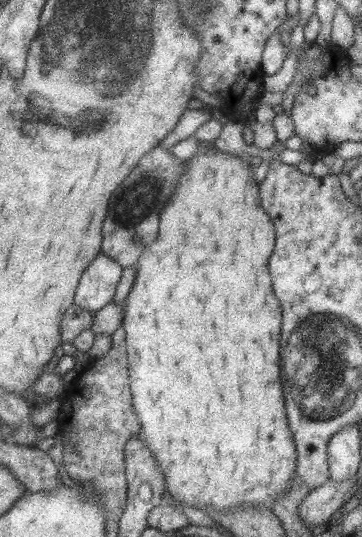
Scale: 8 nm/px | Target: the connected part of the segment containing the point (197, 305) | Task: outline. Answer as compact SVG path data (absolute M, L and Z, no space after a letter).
M207 150L201 153L197 153L192 158L186 160L185 173L179 176L179 183L177 183L177 189L173 193L173 197L169 199L169 203L165 205L161 217L159 217L159 235L157 235L157 241L153 245L147 246L143 253L141 253L141 259L137 265L137 277L135 277L135 285L131 289L131 293L127 296L125 307L125 319L123 319L122 327L126 332L126 350L128 353L128 373L130 377L130 387L133 394L133 405L137 412L142 427L142 437L148 448L154 453L159 467L162 469L166 479L166 489L173 496L173 499L178 502L187 503L188 505L201 507L207 507L207 505L213 506L215 509L227 509L238 508L243 504L265 504L268 505L279 494L284 494L288 487L291 485L292 477L296 474L297 469L297 450L295 447L295 440L293 439L292 431L289 429L288 417L286 414L286 403L283 397L283 389L281 389L281 365L279 365L279 335L281 335L281 305L273 293L273 287L271 287L271 277L269 277L269 267L267 267L267 259L269 255L273 253L276 245L276 227L273 225L272 217L267 213L267 210L261 203L260 196L260 184L256 182L254 167L250 164L249 158L242 156L234 156L224 151Z

